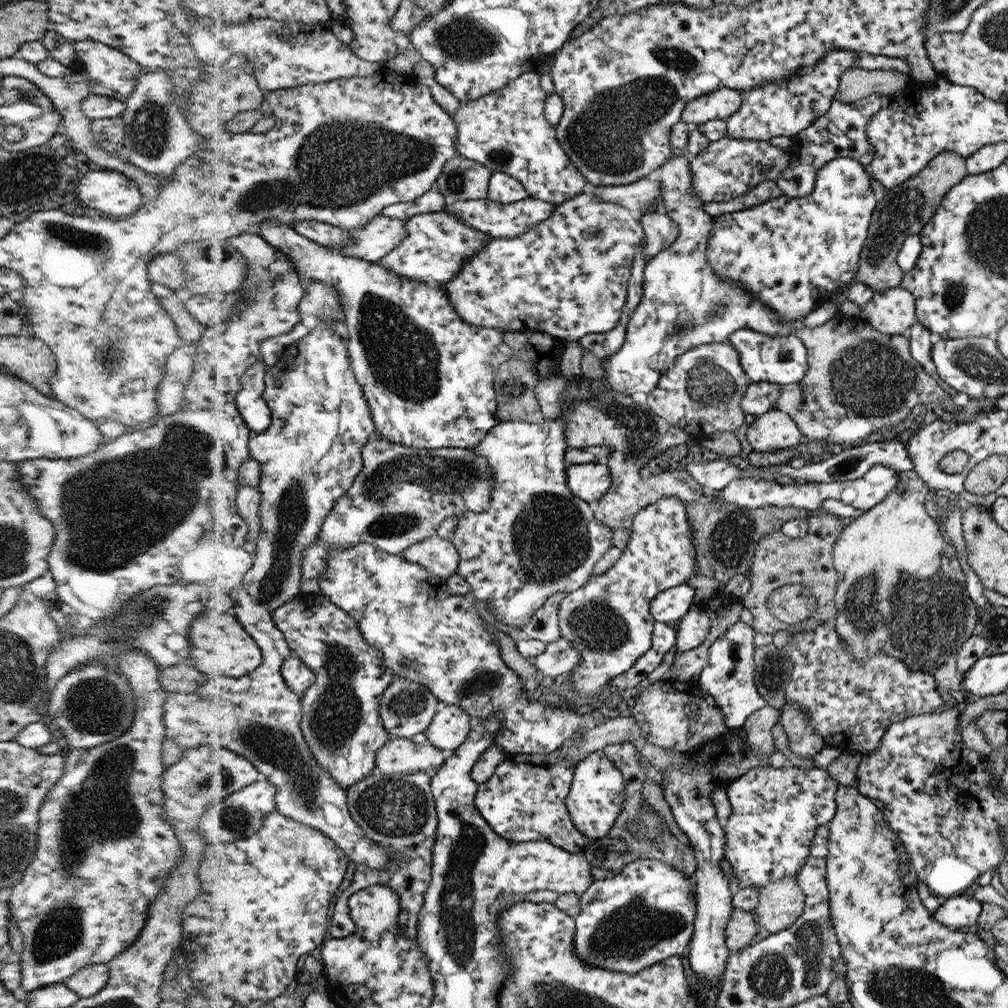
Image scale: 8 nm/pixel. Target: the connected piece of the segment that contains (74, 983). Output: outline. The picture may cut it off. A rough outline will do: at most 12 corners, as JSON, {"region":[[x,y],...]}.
{"region":[[107,964],[81,968],[65,985],[88,998],[109,979]]}

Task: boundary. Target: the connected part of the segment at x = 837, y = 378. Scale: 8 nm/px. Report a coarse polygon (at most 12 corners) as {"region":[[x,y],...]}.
{"region":[[793,332],[808,370],[775,408],[841,449],[918,404],[963,411],[907,334]]}

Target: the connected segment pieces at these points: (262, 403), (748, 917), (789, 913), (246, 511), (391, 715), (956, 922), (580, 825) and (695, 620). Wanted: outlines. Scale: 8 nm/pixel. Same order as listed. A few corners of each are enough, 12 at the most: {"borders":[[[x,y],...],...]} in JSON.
{"borders":[[[254,364],[243,376],[237,398],[254,434],[274,424],[265,396],[269,370]],[[732,908],[725,940],[731,952],[758,934],[750,912]],[[795,876],[759,889],[765,934],[791,927],[806,907]],[[245,484],[238,506],[251,525],[245,546],[256,555],[263,535],[263,492]],[[396,677],[383,696],[393,736],[431,727],[443,703],[431,688]],[[964,892],[934,916],[952,930],[977,924],[982,902]],[[603,749],[576,764],[567,809],[597,843],[622,813],[623,774]],[[695,603],[674,625],[675,646],[699,647],[711,627],[703,606]]]}

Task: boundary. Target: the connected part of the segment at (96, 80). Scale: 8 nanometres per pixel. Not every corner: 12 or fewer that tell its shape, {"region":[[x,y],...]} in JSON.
{"region":[[93,40],[73,43],[91,94],[128,100],[141,66]]}

